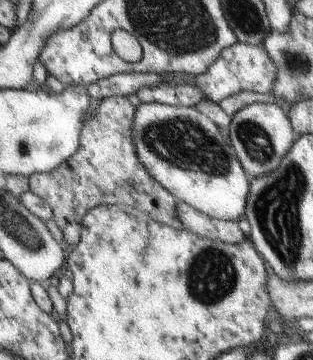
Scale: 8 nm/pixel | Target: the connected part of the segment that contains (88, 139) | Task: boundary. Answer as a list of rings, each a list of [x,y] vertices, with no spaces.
[[[125,96],[101,100],[98,109],[91,111],[83,125],[79,151],[52,173],[35,173],[30,178],[30,190],[51,205],[53,220],[68,244],[79,245],[83,218],[99,204],[132,206],[162,224],[186,229],[179,219],[179,200],[145,169],[139,159],[133,139],[135,113],[137,107]]]

